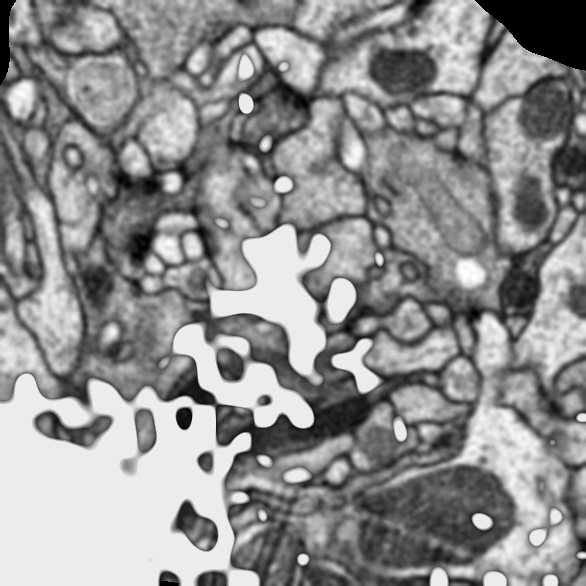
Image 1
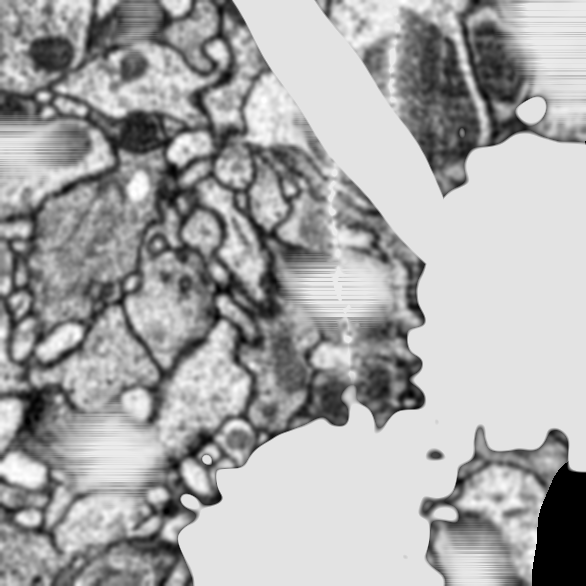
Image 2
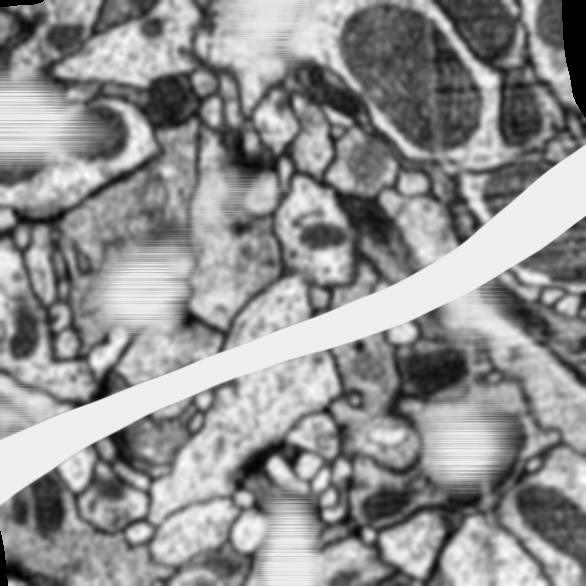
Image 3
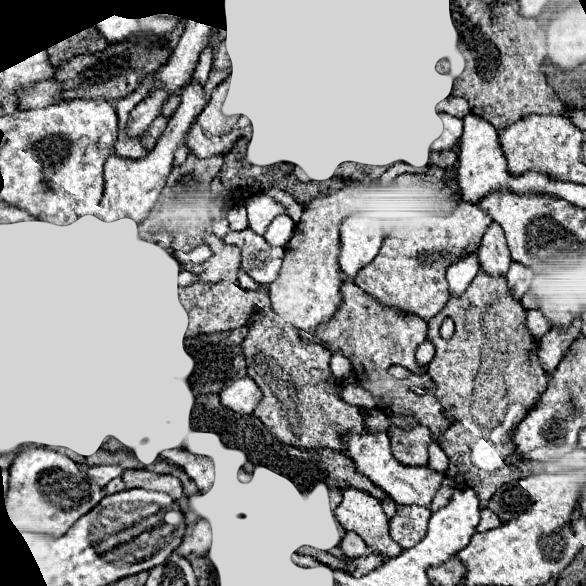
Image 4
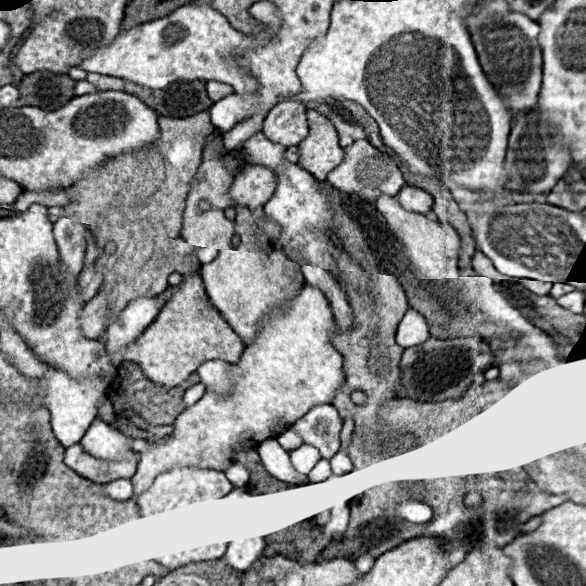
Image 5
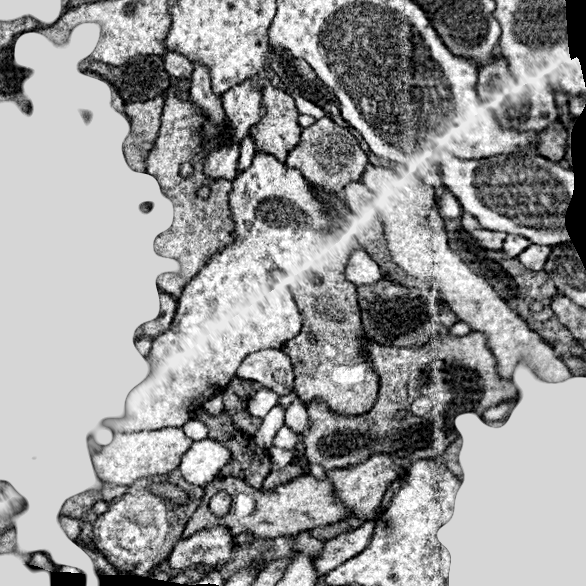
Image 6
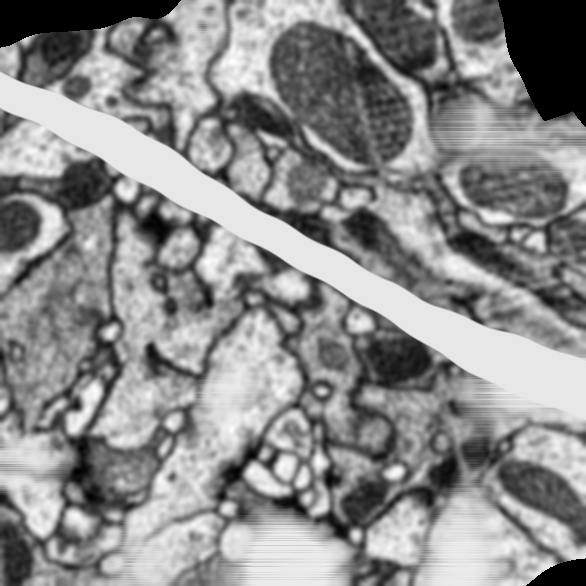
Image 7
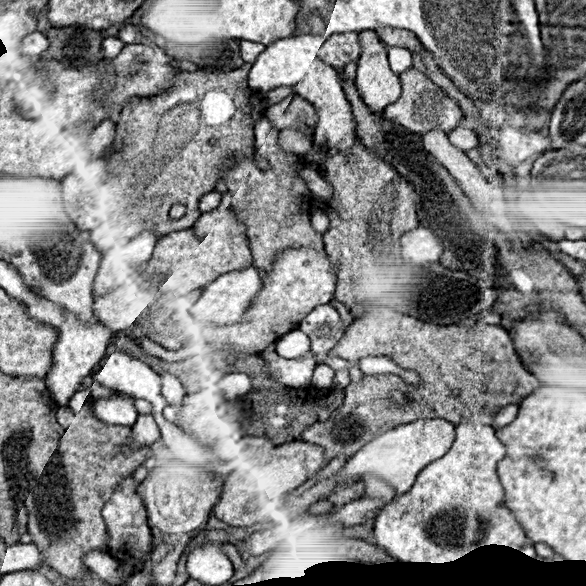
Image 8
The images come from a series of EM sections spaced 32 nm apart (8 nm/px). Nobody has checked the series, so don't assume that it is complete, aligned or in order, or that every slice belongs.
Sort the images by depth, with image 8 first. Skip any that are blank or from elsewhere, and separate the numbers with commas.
8, 4, 1, 2, 5, 7, 3, 6

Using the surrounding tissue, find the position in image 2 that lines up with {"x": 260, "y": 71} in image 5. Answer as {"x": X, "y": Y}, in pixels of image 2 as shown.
{"x": 210, "y": 109}

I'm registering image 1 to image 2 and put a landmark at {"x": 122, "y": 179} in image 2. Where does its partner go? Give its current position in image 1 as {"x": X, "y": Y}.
{"x": 481, "y": 257}

